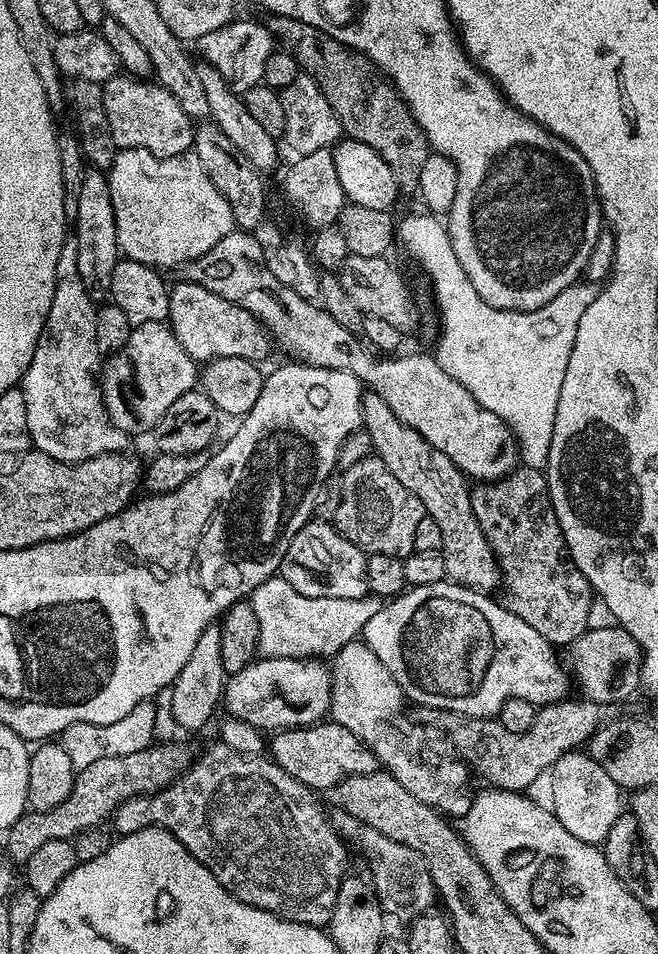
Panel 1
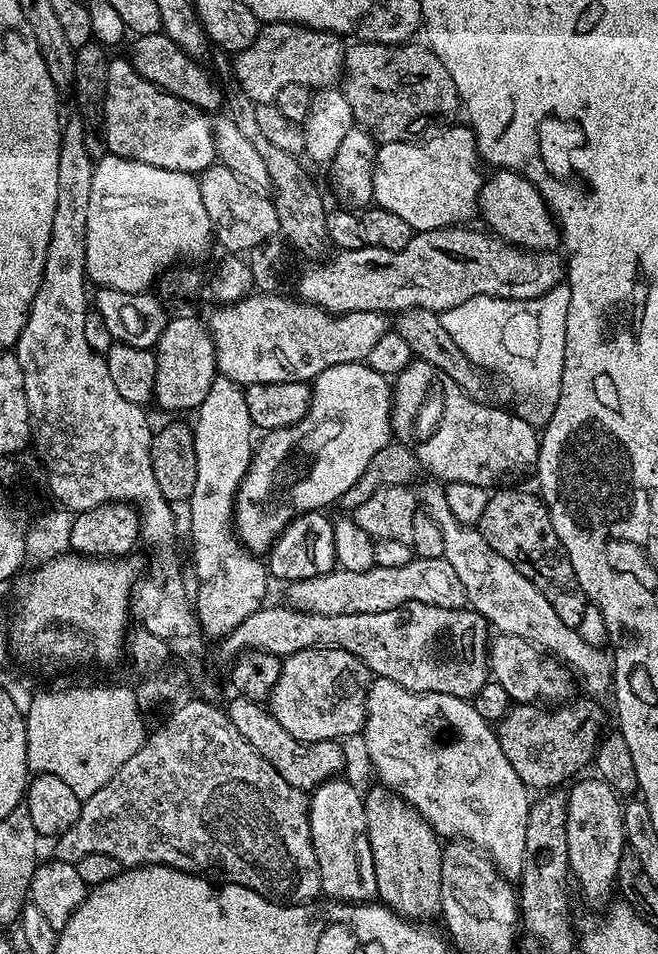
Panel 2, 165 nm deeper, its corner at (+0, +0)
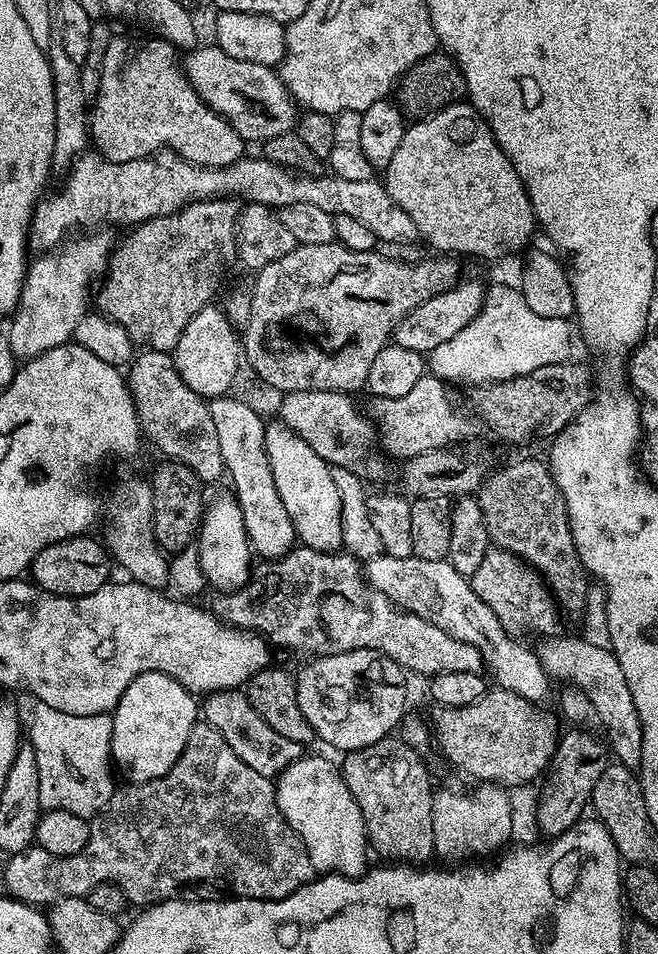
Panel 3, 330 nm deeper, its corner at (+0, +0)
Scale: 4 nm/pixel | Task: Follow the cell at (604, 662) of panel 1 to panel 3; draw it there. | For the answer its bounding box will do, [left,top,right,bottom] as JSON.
[210,546,485,678]

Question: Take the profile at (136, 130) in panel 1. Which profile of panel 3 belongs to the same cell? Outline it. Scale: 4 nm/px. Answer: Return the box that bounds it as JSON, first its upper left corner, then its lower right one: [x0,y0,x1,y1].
[90,34,245,168]

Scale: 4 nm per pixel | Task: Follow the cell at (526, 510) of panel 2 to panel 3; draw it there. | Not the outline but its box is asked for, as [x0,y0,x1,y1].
[470,546,561,638]

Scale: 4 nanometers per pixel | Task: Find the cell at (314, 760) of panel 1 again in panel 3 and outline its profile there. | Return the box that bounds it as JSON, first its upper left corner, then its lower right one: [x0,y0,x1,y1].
[202,688,302,778]

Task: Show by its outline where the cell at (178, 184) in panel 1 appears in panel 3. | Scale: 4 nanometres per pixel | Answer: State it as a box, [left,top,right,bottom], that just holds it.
[6,234,114,361]

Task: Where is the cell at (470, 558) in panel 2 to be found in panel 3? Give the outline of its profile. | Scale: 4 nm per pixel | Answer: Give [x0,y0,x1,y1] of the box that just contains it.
[534,634,642,770]

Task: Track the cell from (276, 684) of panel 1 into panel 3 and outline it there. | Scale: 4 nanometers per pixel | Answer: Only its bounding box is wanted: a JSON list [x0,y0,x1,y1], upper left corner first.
[295,648,409,754]

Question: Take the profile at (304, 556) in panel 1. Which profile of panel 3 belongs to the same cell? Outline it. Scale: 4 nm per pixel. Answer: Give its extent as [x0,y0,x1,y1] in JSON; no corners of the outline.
[207,394,297,561]

